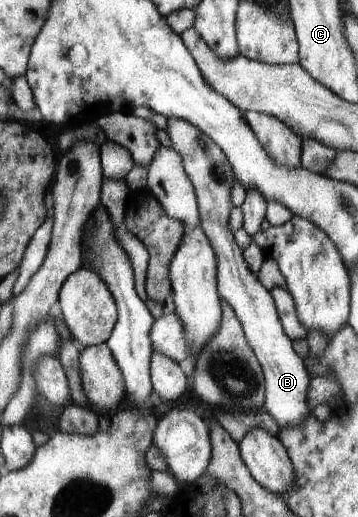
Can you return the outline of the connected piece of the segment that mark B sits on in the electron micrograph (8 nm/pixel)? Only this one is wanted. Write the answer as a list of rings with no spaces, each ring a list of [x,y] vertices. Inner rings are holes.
[[[170,117],[167,134],[194,186],[200,210],[200,227],[216,254],[218,293],[232,306],[241,323],[246,341],[261,365],[265,377],[263,406],[278,423],[279,429],[290,425],[300,427],[308,413],[311,413],[308,409],[311,377],[303,359],[292,348],[293,341],[284,333],[272,295],[258,281],[257,275],[248,269],[242,249],[236,245],[234,233],[230,231],[230,209],[234,209],[231,188],[235,180],[232,166],[222,148],[188,121]]]

